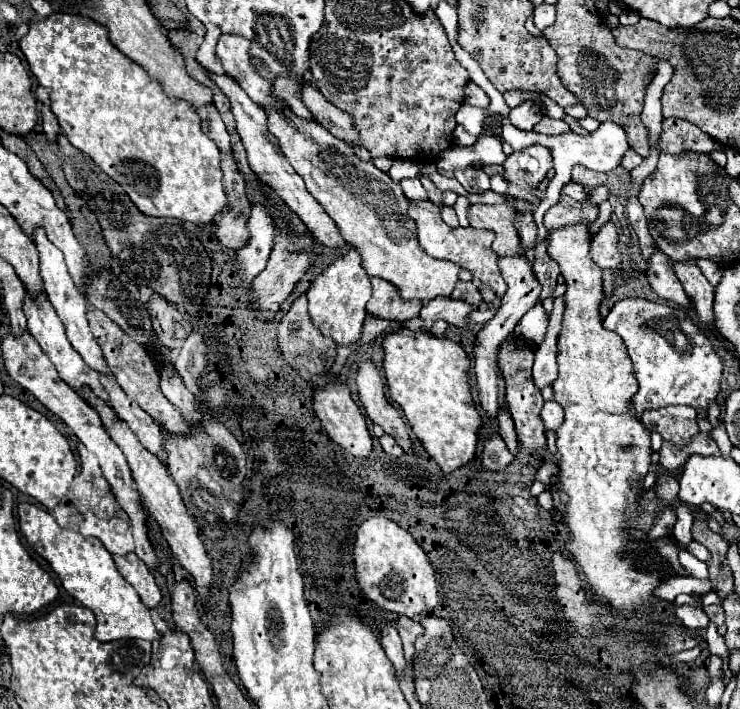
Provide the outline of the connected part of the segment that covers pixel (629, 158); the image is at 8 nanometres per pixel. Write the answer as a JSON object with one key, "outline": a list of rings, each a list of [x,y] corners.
{"outline":[[[629,148],[629,150],[625,152],[623,160],[621,160],[621,166],[623,166],[625,170],[633,170],[633,168],[637,168],[637,166],[641,164],[641,160],[643,160],[643,156],[637,154],[633,148]]]}

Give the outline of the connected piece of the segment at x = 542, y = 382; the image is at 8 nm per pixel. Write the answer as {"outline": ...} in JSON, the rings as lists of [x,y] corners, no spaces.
{"outline":[[[557,296],[545,340],[537,346],[537,352],[535,352],[533,380],[537,388],[549,386],[557,376],[557,334],[561,330],[563,312],[565,312],[565,296]]]}

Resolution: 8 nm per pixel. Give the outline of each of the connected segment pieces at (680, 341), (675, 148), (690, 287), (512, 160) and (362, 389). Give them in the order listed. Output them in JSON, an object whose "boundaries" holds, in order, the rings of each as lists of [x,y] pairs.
{"boundaries":[[[[623,298],[615,302],[607,314],[605,328],[615,330],[621,336],[633,362],[639,390],[629,402],[629,412],[637,420],[641,420],[645,410],[671,404],[691,406],[697,412],[709,414],[709,404],[719,394],[723,360],[685,310],[651,302],[647,298]]],[[[678,118],[664,119],[662,122],[661,142],[663,152],[679,154],[679,152],[701,152],[709,154],[711,150],[719,150],[721,144],[711,140],[705,132],[693,126],[687,120]]],[[[673,262],[675,274],[681,280],[693,310],[699,318],[699,324],[705,332],[715,330],[715,312],[713,312],[713,286],[707,282],[707,278],[701,274],[701,270],[695,264],[689,262]]],[[[532,145],[508,156],[502,166],[505,168],[505,180],[509,182],[507,196],[537,204],[539,198],[535,198],[531,190],[537,188],[547,170],[553,168],[553,156],[549,148]]],[[[365,360],[355,374],[357,380],[357,388],[359,388],[359,400],[369,416],[371,422],[379,424],[387,434],[395,436],[401,444],[401,448],[405,452],[409,452],[411,446],[411,438],[407,432],[405,422],[401,420],[399,412],[389,404],[387,396],[385,396],[385,386],[383,386],[383,378],[375,366],[373,360]]]]}

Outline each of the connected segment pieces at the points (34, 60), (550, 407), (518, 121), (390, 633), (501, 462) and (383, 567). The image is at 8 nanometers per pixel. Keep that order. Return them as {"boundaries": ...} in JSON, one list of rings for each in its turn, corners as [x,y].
{"boundaries":[[[[51,14],[43,20],[31,20],[19,46],[39,84],[51,90],[51,110],[69,142],[89,154],[107,176],[121,184],[143,214],[209,224],[227,204],[221,184],[219,150],[215,142],[201,132],[201,120],[195,108],[181,98],[173,100],[165,96],[157,80],[109,42],[107,28],[83,16]]],[[[555,400],[545,402],[541,410],[541,420],[545,422],[547,430],[557,430],[559,424],[563,422],[563,408]]],[[[527,102],[527,108],[523,106],[515,106],[509,110],[509,122],[515,124],[517,128],[525,128],[533,130],[533,126],[541,120],[541,108],[535,102]]],[[[385,622],[381,628],[381,644],[385,648],[385,654],[389,656],[389,660],[395,666],[395,672],[401,674],[405,668],[405,658],[403,658],[403,648],[401,648],[401,638],[397,634],[395,624]]],[[[491,434],[489,440],[485,442],[483,454],[481,454],[481,462],[489,468],[489,470],[503,470],[507,468],[507,464],[513,460],[511,452],[507,450],[505,442],[501,440],[499,434]]],[[[383,516],[367,518],[357,530],[353,558],[357,566],[357,582],[363,594],[379,608],[409,618],[419,618],[431,614],[439,604],[431,562],[427,560],[421,546],[413,540],[413,536],[397,522]]]]}

